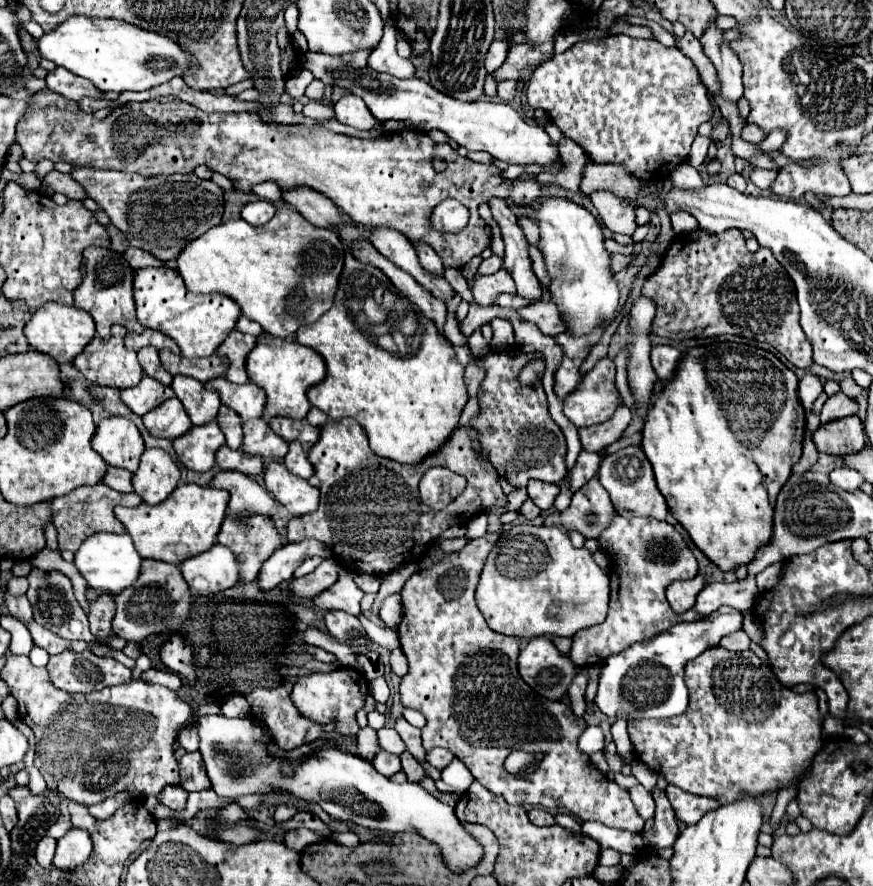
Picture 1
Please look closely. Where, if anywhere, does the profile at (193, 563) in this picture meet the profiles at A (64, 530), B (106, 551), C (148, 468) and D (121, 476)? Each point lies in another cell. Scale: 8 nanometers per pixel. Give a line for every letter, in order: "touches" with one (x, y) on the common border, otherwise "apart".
A: apart
B: apart
C: apart
D: apart

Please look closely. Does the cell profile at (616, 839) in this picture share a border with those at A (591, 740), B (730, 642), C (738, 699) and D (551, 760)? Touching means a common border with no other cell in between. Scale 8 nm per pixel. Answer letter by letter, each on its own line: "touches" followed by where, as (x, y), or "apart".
A: apart
B: apart
C: apart
D: touches (612, 827)

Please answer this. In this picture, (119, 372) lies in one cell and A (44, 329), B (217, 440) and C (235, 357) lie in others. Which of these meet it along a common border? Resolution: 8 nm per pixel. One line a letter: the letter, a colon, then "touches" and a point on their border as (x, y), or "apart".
A: touches (84, 347)
B: apart
C: apart

